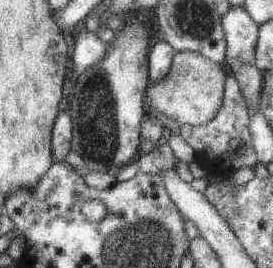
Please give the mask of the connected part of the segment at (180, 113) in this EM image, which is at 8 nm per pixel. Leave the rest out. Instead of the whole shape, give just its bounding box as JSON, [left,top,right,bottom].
[147,51,226,125]

